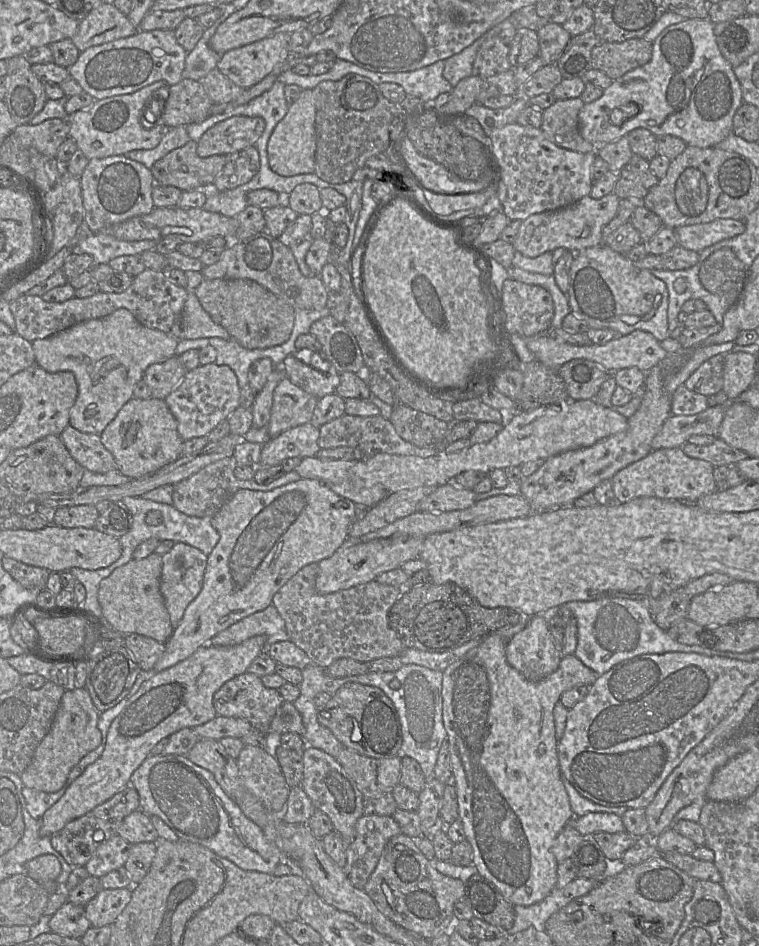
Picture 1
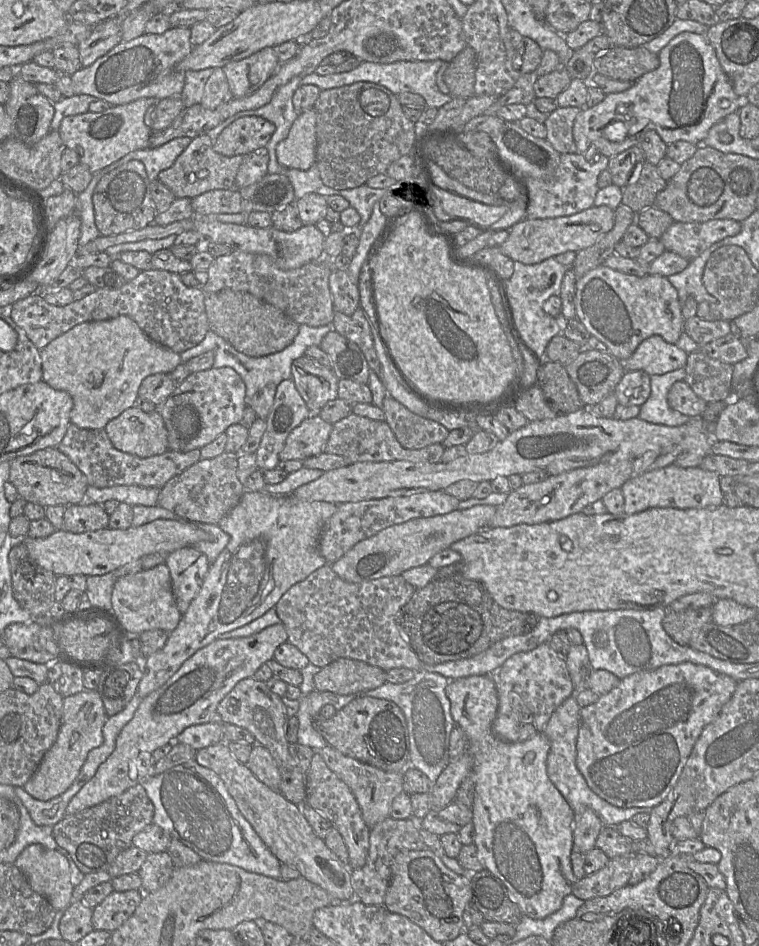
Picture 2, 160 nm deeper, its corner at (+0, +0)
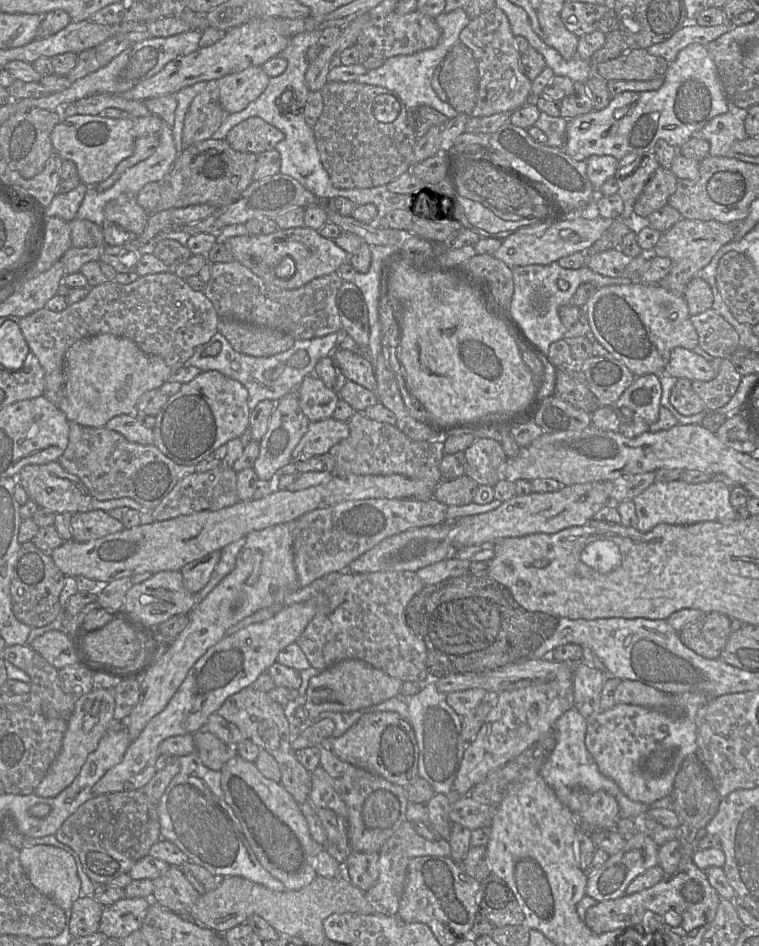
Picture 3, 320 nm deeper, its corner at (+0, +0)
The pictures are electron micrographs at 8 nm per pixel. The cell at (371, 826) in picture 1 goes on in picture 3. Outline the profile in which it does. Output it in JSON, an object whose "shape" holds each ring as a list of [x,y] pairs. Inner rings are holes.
{"shape":[[[406,820],[396,832],[384,843],[379,851],[379,877],[373,887],[367,890],[365,898],[371,904],[375,913],[397,915],[400,899],[404,891],[407,868],[411,859],[419,856],[451,856],[451,847],[447,839],[429,841],[419,835],[413,824]]]}

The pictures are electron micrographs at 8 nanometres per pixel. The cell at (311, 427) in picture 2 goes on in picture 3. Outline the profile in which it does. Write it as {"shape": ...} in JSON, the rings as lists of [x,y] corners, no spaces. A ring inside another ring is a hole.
{"shape":[[[333,418],[310,422],[307,432],[292,452],[292,461],[297,463],[329,453],[332,446],[349,436],[349,432],[347,422]]]}

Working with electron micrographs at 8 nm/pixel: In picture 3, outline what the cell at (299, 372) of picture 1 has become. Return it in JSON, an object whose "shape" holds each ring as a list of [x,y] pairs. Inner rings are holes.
{"shape":[[[315,374],[306,376],[298,388],[299,405],[310,422],[332,418],[339,395]]]}

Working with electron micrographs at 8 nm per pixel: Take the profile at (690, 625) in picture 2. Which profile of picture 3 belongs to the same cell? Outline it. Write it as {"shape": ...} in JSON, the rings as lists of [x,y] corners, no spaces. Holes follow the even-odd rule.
{"shape":[[[710,612],[677,633],[682,643],[698,655],[717,659],[732,632],[731,619],[727,615]]]}

